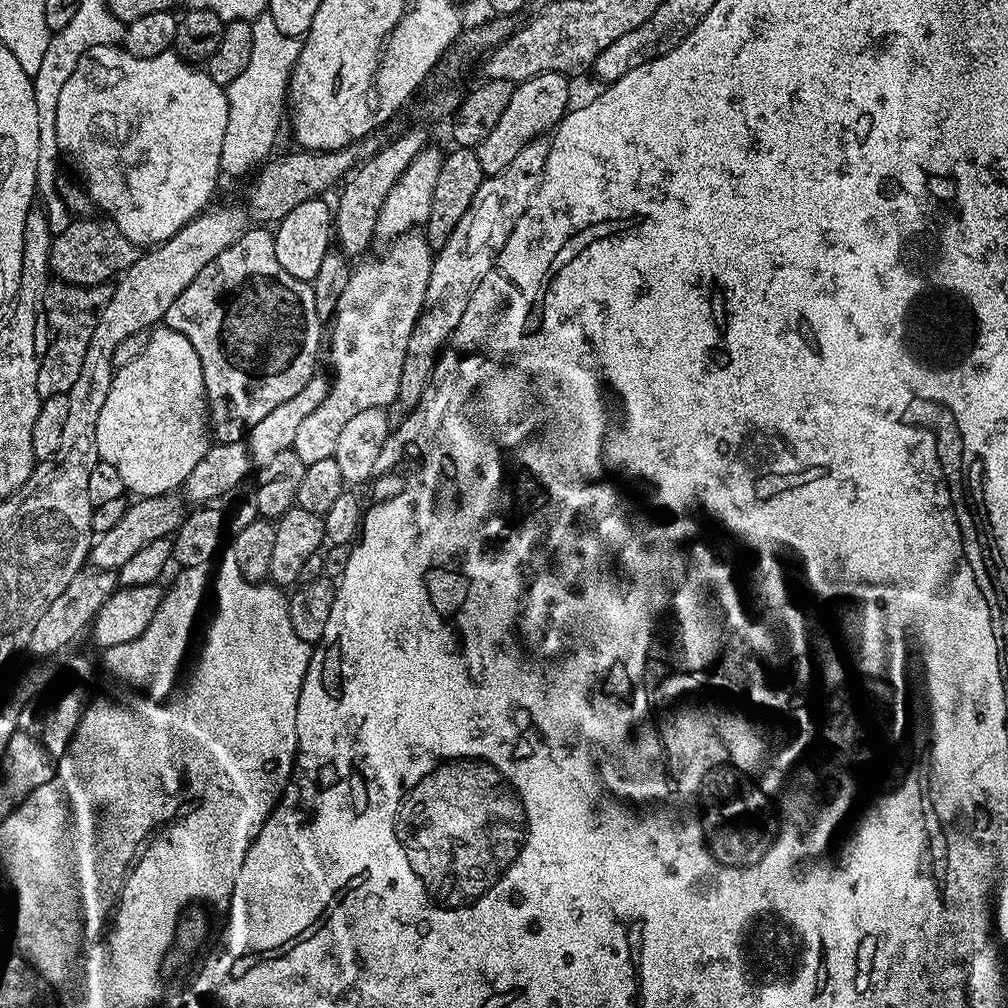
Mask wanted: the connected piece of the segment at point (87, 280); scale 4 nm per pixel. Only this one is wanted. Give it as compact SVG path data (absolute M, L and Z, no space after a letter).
M92 218L73 219L72 223L66 226L66 230L53 235L48 266L51 275L57 281L65 284L80 284L83 288L93 288L95 284L102 284L119 277L130 266L134 266L134 262L138 262L138 258L142 254L141 245L130 242L130 238L126 238L126 234L122 234L122 230L118 230L118 226L107 219L88 219Z

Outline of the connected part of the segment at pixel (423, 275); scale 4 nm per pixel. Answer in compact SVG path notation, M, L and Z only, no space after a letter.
M416 230L395 237L389 244L392 245L377 260L361 259L357 263L361 264L349 271L346 290L342 290L327 325L326 352L328 348L328 364L332 367L328 393L317 408L302 418L302 422L298 422L298 431L294 433L291 447L305 466L322 462L322 458L332 458L334 442L338 442L338 433L342 431L342 426L346 426L349 418L355 418L362 410L387 409L395 405L398 381L402 378L402 362L406 358L406 345L410 342L414 322L418 322L418 314L424 305L434 252L428 247L428 241Z

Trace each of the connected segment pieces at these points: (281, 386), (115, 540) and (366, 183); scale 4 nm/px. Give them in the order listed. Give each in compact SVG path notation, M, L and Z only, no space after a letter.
M252 226L236 239L218 258L206 262L202 270L170 302L163 323L190 338L190 346L198 350L198 362L202 362L204 395L208 398L210 432L215 443L229 444L243 440L248 432L270 410L290 402L310 378L317 375L316 351L322 348L322 322L314 306L314 294L309 281L286 274L274 254L274 235L267 227Z
M176 494L133 499L120 521L112 529L99 533L93 539L90 549L91 567L102 572L116 572L126 566L127 560L137 550L142 550L142 546L171 537L185 520L186 507L184 508L183 503L185 504L185 501Z
M408 128L397 140L389 139L369 160L357 164L351 175L343 181L339 189L340 201L334 204L334 244L345 256L360 258L367 253L364 251L371 246L372 240L374 241L378 210L382 210L386 194L394 190L406 166L410 166L410 162L414 162L414 158L418 158L421 150L429 147L429 144L430 140L422 129Z

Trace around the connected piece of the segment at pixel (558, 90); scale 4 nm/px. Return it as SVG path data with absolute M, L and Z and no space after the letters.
M539 72L534 78L519 81L513 87L510 103L506 106L502 118L498 118L494 130L490 130L488 137L474 149L485 177L506 170L506 166L510 166L510 161L520 153L522 146L526 146L526 142L537 139L544 134L544 131L547 133L549 129L560 123L565 112L570 108L568 84L570 84L569 77L563 76L560 72Z

